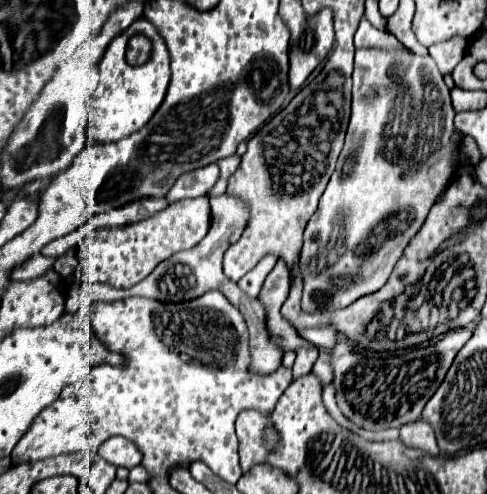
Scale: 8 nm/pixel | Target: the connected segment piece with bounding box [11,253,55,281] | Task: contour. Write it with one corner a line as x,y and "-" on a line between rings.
37,253
31,259
27,259
21,267
17,267
11,277
17,281
29,281
29,279
35,279
35,277
41,277
43,273
47,273
49,267
53,267
53,263
55,263
55,257
45,257
45,255

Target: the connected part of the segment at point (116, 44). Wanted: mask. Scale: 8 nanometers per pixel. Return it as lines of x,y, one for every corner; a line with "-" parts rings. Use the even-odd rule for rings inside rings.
145,17
137,19
127,31
123,31
109,43
107,51
103,53
103,59
99,61
99,75
101,75
99,87
95,95
91,95
89,103
91,123
87,131
93,139
101,143
115,143
145,127
165,99
171,71
169,71
169,51
163,37
159,37
157,29
-
133,35
145,35
153,43
151,57
141,65
141,69
125,61
125,47
129,43
129,37

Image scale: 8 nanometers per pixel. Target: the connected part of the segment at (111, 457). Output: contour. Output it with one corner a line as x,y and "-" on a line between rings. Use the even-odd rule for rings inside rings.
115,435
115,437
109,437
101,447
99,447
99,455
115,465
115,467
135,467
141,463
141,455
139,455
139,449
135,447
135,443
131,443
129,439
121,437
121,435

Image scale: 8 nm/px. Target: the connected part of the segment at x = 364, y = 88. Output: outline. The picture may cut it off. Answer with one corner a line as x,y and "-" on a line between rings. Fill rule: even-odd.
357,49
353,71
353,109
345,147
337,159
337,167
325,193
319,199
319,209
305,227
303,247
299,253
297,267
303,279
301,309
305,313
349,307
359,297
375,293
385,285
403,247
423,225
435,197
451,183
453,117
455,111
451,107
449,87
433,59
405,51

